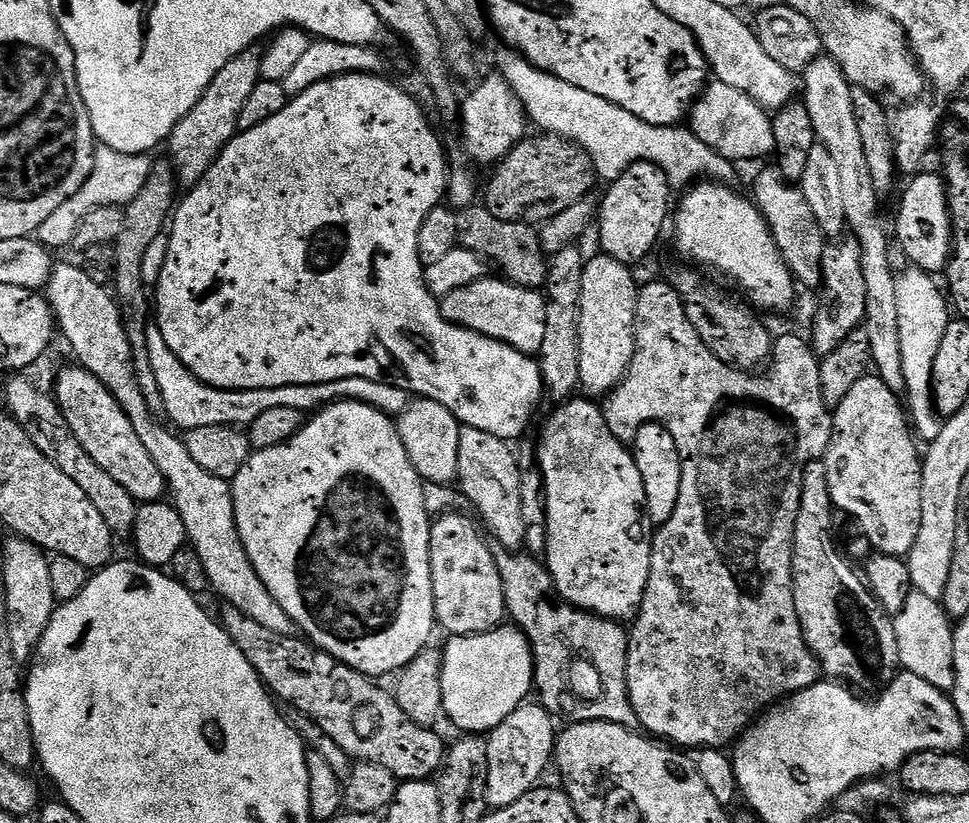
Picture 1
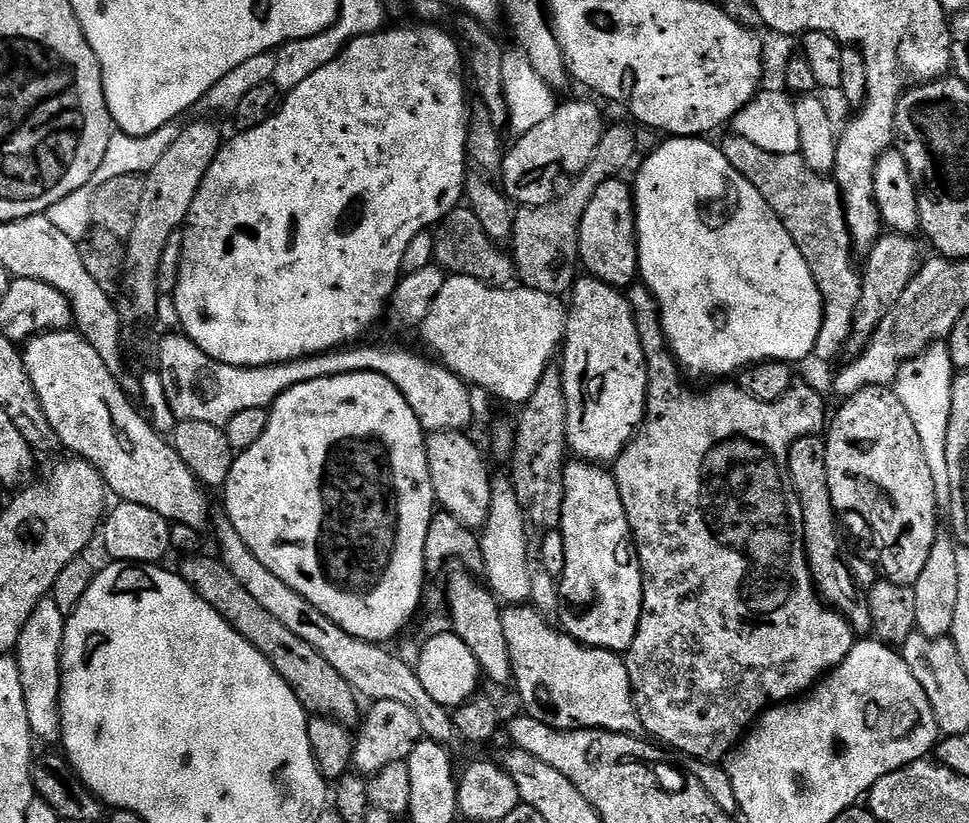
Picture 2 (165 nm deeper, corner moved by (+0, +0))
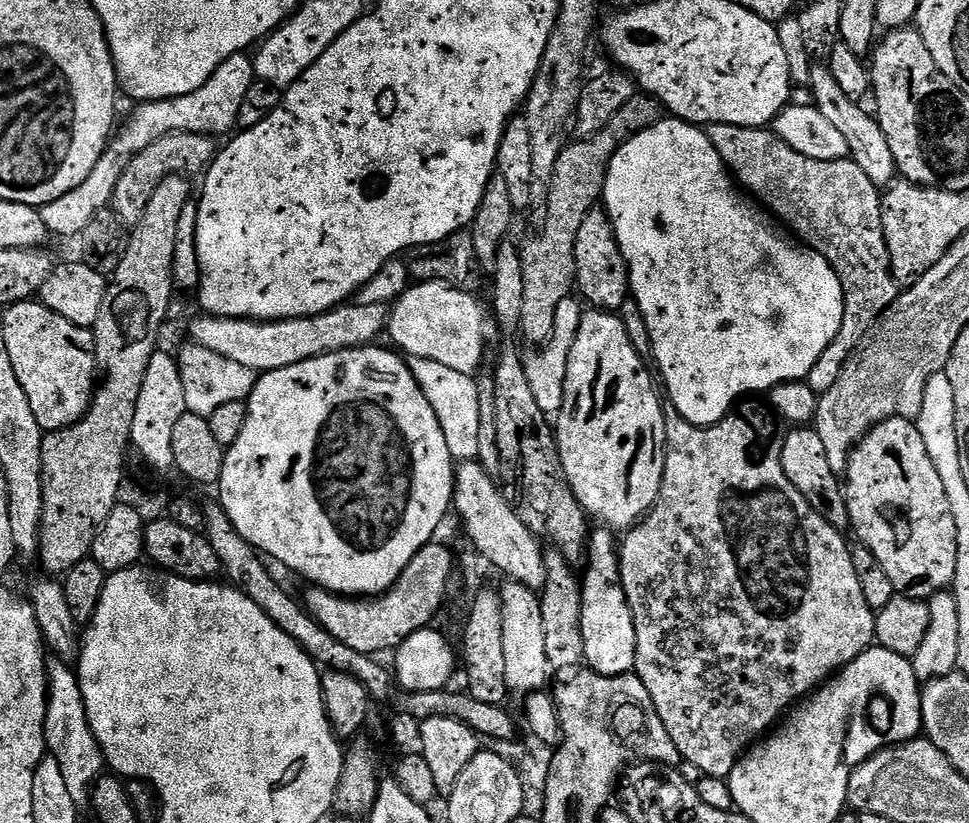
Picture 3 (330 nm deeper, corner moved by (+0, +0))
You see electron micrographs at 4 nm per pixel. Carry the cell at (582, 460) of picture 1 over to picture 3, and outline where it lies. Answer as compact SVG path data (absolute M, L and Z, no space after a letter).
M600 526L589 535L586 545L586 565L584 576L582 572L582 587L580 590L580 605L582 614L582 646L584 647L584 659L591 671L603 676L627 676L636 666L636 631L634 630L634 618L630 606L626 602L624 587L620 581L620 557L618 555L618 540L609 529Z

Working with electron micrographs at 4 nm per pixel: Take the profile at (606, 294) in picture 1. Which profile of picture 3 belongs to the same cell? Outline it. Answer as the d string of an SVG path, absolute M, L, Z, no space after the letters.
M588 310L581 315L578 334L574 338L574 346L570 346L570 358L566 362L566 382L564 383L564 394L559 397L560 417L554 420L554 431L556 433L556 445L560 451L560 461L564 467L564 477L567 478L569 486L572 487L576 500L583 506L585 513L593 521L599 522L609 530L627 530L635 528L641 520L647 516L649 510L660 493L662 486L662 474L664 473L664 453L666 445L666 422L664 421L664 404L652 385L652 376L648 373L645 357L639 356L630 342L630 334L626 334L626 326L620 321L616 312L605 312L603 310Z

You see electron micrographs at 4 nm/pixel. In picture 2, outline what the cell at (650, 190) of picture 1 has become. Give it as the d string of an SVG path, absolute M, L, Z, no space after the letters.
M617 178L602 182L590 198L590 206L586 206L586 214L582 214L580 227L580 263L583 271L596 280L606 282L611 288L627 290L637 283L640 263L638 262L638 246L636 245L636 197L631 183L627 179Z

